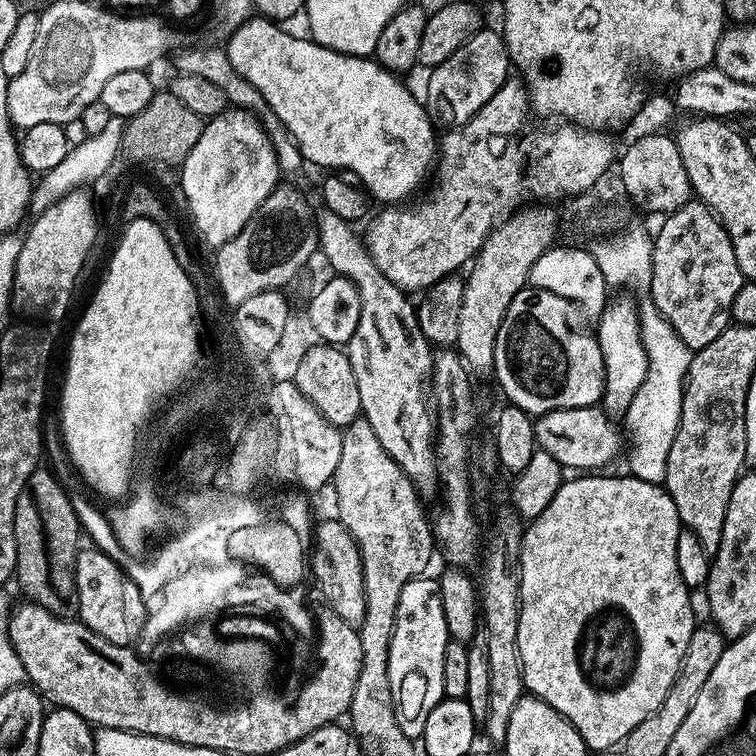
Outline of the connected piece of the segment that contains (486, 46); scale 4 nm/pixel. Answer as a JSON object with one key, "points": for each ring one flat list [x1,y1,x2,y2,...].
{"points":[[481,30,471,36,461,48,446,62,431,69,428,75,428,100,426,107,437,125,445,124,443,127,448,130,463,129,464,123,504,85,505,80,510,76,510,61,508,51,504,48,504,37,499,31,487,32]]}

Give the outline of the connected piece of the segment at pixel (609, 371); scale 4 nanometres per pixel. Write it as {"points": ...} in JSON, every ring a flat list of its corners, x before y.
{"points":[[614,299,602,312,596,334,598,358,603,362,605,379,605,399,619,396,621,409,626,409,631,397,640,388,648,373,648,359,640,334,639,307,633,300]]}

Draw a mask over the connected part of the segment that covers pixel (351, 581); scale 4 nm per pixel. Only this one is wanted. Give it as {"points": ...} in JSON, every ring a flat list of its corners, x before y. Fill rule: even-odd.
{"points":[[331,518,315,525,312,535,314,550,310,552,310,572,325,598,324,602,332,612,346,623,358,628,365,617,364,564,356,540,338,518]]}

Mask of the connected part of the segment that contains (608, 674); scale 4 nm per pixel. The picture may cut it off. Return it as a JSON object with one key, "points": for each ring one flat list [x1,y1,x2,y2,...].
{"points":[[576,474,573,480,565,479,560,485,557,493,554,494,553,501,543,510,539,517,533,519,528,529,525,530,524,536,519,537,520,554,518,557,518,571,520,573,520,617,518,618,518,654,520,655,520,669,524,672,524,687,533,696,537,696,539,700,545,700,547,704,554,710,558,710,558,714,562,714,568,721,578,730,578,734,584,740,584,745,596,754,603,754,608,748,613,748,619,740,626,738,626,734,630,734,630,730,634,730,634,726,638,726,638,722,642,722,650,714,654,714,654,710,658,710,658,706,662,706,662,698,666,698,666,694,670,690,670,686,674,682,674,678,680,672,680,663,686,654,686,646,692,637,692,631,698,627,698,620,692,617,692,600,690,597,690,589,682,582,682,574,678,574,678,534,682,531,680,515,674,506,674,502,670,498,667,488,651,484,650,482,640,481,639,478,629,474,623,476,600,476,604,474]]}

